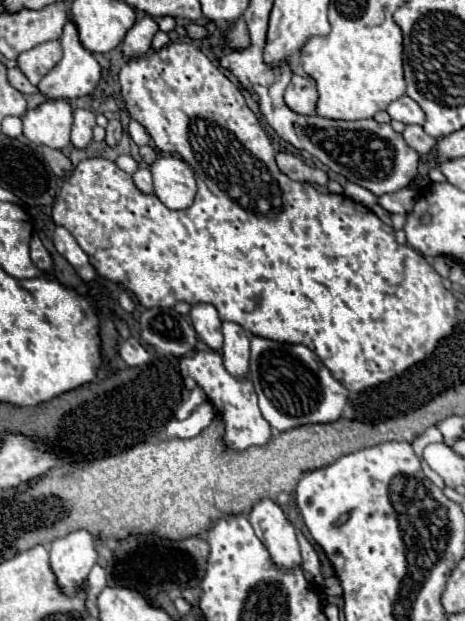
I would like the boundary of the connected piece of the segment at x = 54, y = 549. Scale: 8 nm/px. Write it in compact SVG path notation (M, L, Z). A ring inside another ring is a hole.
M88 530L72 532L64 538L54 540L48 546L50 568L56 576L58 588L66 596L74 596L80 590L80 584L86 580L90 568L96 564L96 546L94 536Z

